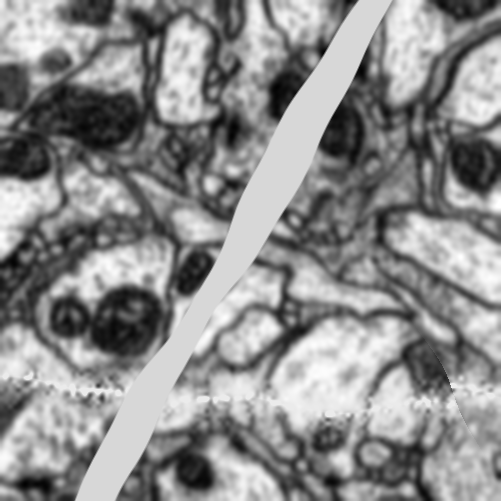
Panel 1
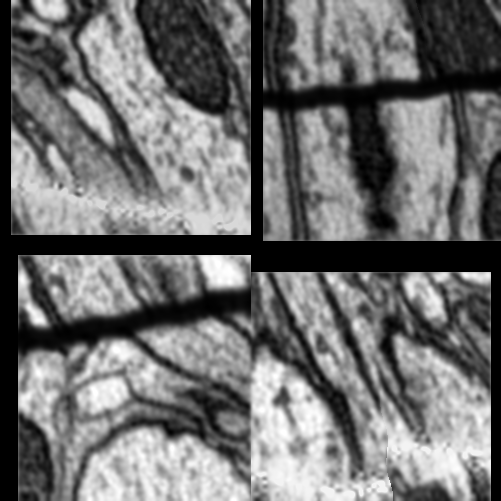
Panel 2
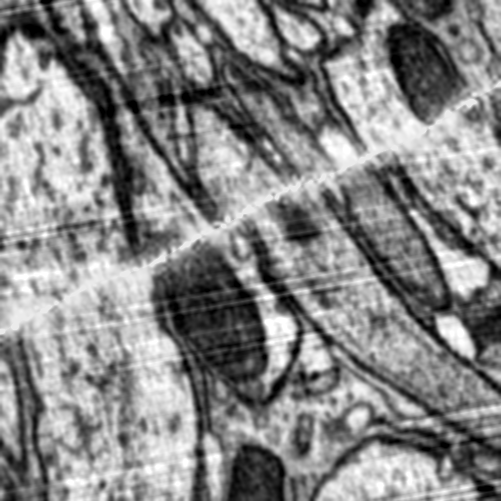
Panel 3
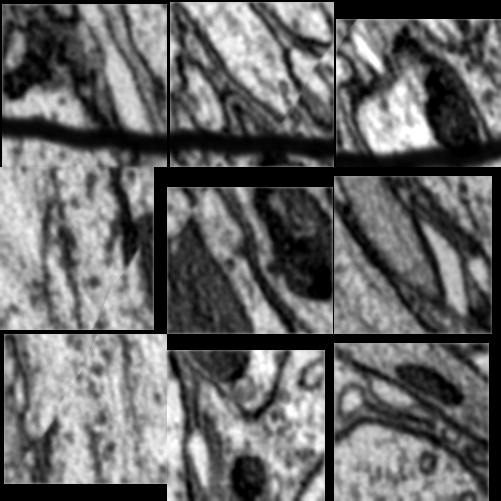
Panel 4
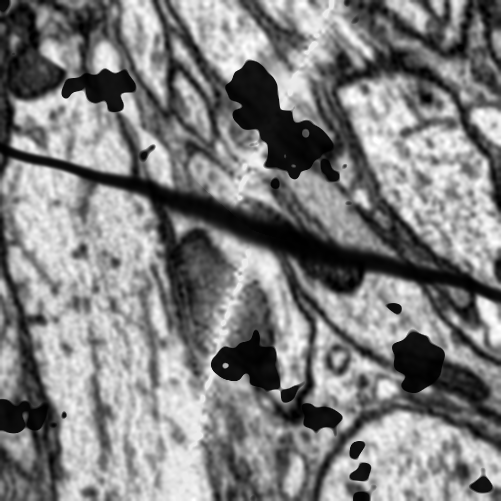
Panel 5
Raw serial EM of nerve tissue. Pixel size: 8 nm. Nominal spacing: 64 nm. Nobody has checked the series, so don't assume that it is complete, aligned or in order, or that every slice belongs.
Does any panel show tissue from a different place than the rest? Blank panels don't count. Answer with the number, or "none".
1

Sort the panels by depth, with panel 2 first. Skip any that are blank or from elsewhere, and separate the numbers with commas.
2, 3, 4, 5

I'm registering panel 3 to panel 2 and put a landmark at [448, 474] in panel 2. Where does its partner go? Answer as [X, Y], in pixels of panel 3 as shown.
[191, 223]

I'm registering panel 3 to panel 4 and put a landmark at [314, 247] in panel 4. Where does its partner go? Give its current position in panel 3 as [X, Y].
[318, 251]

